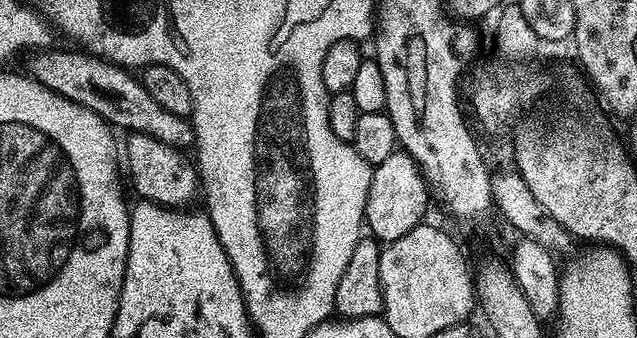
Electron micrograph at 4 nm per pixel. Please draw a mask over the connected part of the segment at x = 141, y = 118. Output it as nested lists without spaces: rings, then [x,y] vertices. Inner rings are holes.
[[[53,48],[32,55],[28,73],[39,84],[51,88],[59,96],[79,104],[83,108],[91,108],[104,122],[118,131],[132,132],[155,136],[155,140],[163,140],[163,144],[171,144],[171,148],[182,152],[194,145],[193,123],[189,118],[175,116],[175,112],[167,112],[143,88],[140,77],[133,78],[128,69],[117,66],[96,54],[84,52],[82,49],[57,50]]]

